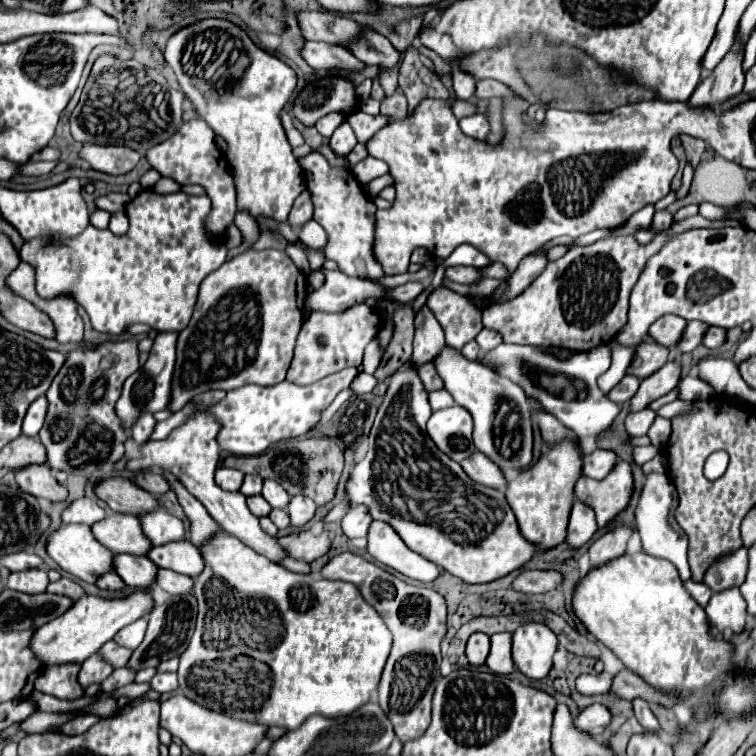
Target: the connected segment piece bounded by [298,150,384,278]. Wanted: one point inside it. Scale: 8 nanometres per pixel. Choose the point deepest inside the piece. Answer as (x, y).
(340, 206)

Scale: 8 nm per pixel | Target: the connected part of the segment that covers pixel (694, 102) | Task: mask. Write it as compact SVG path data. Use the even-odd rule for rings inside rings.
M736 32L736 38L734 38L734 44L730 48L730 52L720 60L720 64L706 76L702 78L700 86L696 88L696 92L690 96L688 104L690 106L718 106L720 102L724 102L726 98L742 92L742 86L744 86L744 70L742 70L742 58L744 58L744 46L738 38L738 32Z

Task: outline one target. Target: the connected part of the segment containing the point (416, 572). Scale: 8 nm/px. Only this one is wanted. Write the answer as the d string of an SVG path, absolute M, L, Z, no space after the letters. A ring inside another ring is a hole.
M372 522L368 530L368 552L382 564L398 570L400 574L420 580L420 582L434 582L440 576L440 568L422 558L420 554L412 552L402 538L382 522Z

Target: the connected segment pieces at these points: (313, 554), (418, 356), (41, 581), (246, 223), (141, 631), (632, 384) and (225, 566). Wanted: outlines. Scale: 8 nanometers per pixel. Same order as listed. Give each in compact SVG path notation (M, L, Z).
M302 530L278 538L278 542L290 552L290 558L302 558L306 562L314 562L316 558L324 556L330 550L330 534L326 530L318 536L314 536L310 530Z
M424 306L416 316L416 338L414 338L414 354L410 358L412 368L418 368L430 360L434 360L444 348L444 332L434 314Z
M30 568L22 572L12 572L6 584L10 590L18 590L24 594L40 594L46 592L48 576L44 568Z
M237 211L234 217L234 224L241 231L243 242L239 247L228 250L226 260L230 260L248 250L259 237L259 225L247 212Z
M140 618L140 620L136 620L134 624L122 628L122 632L118 632L118 636L116 636L114 640L116 640L118 644L134 650L134 648L138 648L140 642L144 640L146 626L148 626L148 618Z
M624 376L624 378L620 380L620 384L610 390L608 398L610 398L612 402L616 402L616 404L624 404L624 402L628 402L628 400L636 394L638 386L640 386L640 380L638 380L636 376Z
M218 530L210 540L206 540L202 546L202 558L204 558L204 570L200 576L194 580L194 596L198 600L198 620L196 620L196 632L186 648L186 652L180 658L180 668L178 668L178 682L180 682L180 692L188 696L190 700L212 708L226 712L232 718L238 720L250 720L250 722L260 722L266 726L284 726L288 730L298 728L308 716L322 714L326 718L338 718L338 716L348 716L354 712L354 708L360 708L370 700L370 694L378 688L380 674L384 670L386 658L392 648L392 634L386 628L386 624L380 620L378 612L362 598L358 588L350 582L332 582L332 580L314 580L310 574L296 574L290 572L281 565L270 562L266 557L256 554L252 548L242 544L238 538L230 536L224 530Z

